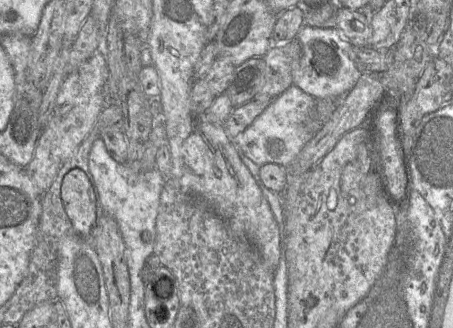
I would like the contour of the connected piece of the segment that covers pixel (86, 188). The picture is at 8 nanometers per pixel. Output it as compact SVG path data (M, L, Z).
M71 170L63 179L61 198L64 209L80 237L87 237L96 224L96 189L85 172Z

